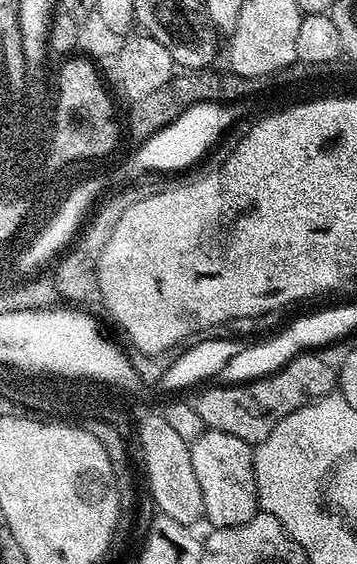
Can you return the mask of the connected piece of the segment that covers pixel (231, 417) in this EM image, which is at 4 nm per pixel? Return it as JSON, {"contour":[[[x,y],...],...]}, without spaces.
{"contour":[[[317,355],[295,356],[278,372],[259,380],[205,389],[193,400],[197,414],[201,414],[201,422],[205,422],[210,430],[221,430],[225,434],[233,434],[233,438],[241,438],[249,445],[258,446],[265,438],[269,438],[277,422],[313,400],[332,395],[337,384],[336,369],[330,368]]]}

